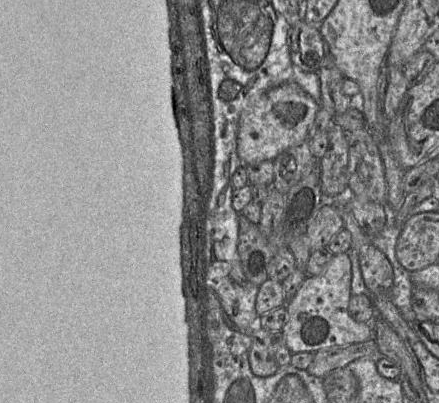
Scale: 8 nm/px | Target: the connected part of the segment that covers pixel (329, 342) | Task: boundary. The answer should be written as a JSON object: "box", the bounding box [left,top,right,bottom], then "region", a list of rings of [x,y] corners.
{"box":[281,253,374,353],"region":[[[348,253],[334,254],[320,274],[306,276],[293,299],[285,304],[288,316],[281,332],[292,353],[315,353],[374,338],[372,323],[357,322],[349,313],[351,279],[352,263]]]}

